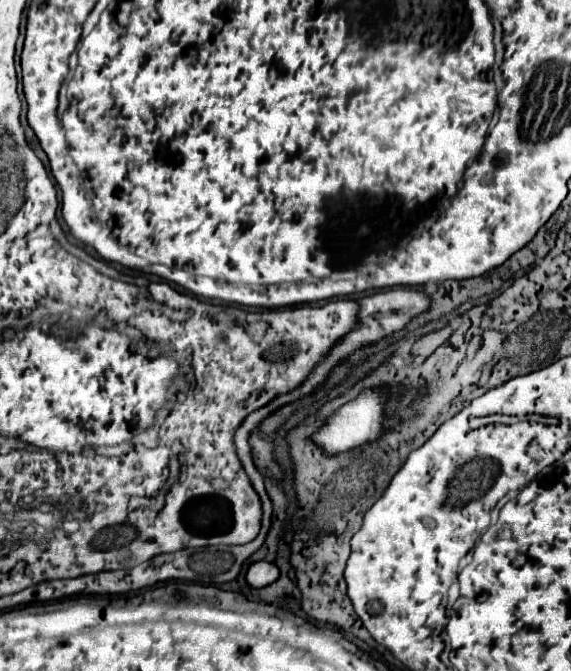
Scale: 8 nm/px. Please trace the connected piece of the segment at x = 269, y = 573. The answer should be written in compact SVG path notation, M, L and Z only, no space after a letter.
M255 562L249 566L247 570L247 582L253 588L265 588L269 584L273 584L279 578L279 568L273 562Z

